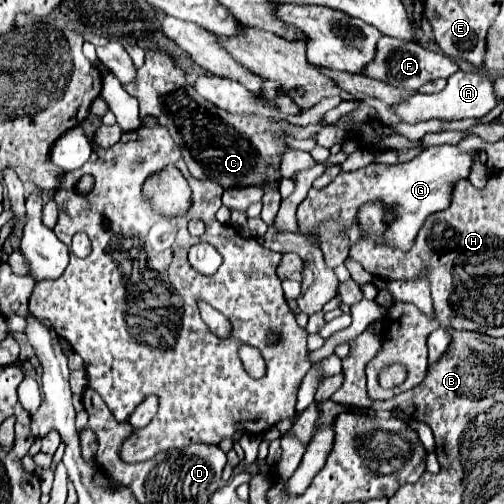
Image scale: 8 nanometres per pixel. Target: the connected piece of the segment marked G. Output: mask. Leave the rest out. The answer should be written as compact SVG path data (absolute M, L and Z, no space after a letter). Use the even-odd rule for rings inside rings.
M429 146L421 150L413 160L401 164L369 164L367 168L355 172L339 172L339 176L327 184L323 190L311 188L305 200L297 208L297 220L301 232L313 232L319 236L325 264L329 268L341 266L349 248L355 240L359 240L359 228L355 220L355 212L361 204L371 200L381 200L387 208L397 214L397 220L385 234L389 246L409 250L413 246L415 234L421 228L423 220L439 210L449 206L449 196L455 180L467 178L471 160L475 152L459 152L455 146ZM393 204L393 206L391 206ZM343 226L347 230L343 230Z

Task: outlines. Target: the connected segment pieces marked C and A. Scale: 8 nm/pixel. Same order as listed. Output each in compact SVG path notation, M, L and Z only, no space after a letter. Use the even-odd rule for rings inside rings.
M147 52L145 64L137 70L137 78L127 84L125 90L139 100L141 116L155 116L157 122L171 132L175 144L181 148L191 176L199 180L217 180L217 184L221 184L225 190L249 186L265 188L267 184L279 186L281 156L285 150L289 150L285 136L296 139L315 136L318 145L331 148L349 137L352 124L357 126L369 119L380 122L376 111L365 103L348 116L343 115L335 124L324 127L320 124L295 126L287 120L273 122L263 116L231 114L201 98L185 78L185 72L175 68L173 60L165 52Z
M455 72L447 79L447 88L439 94L413 94L397 104L393 104L395 116L405 124L419 124L427 120L465 120L465 118L481 118L489 110L497 106L497 98L493 94L493 80L483 72Z

